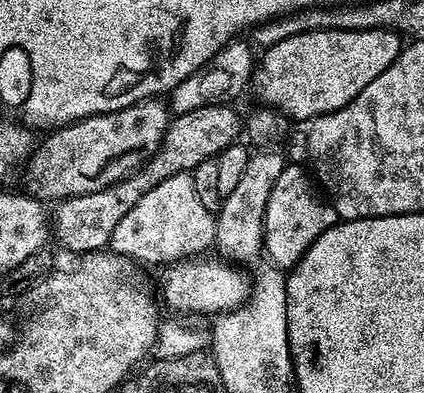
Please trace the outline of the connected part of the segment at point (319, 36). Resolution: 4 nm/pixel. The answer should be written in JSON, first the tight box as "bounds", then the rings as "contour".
{"bounds":[251,30,403,120],"contour":[[[308,30],[279,44],[264,47],[265,54],[256,59],[251,79],[251,90],[257,93],[256,101],[274,106],[286,118],[312,120],[343,108],[379,72],[387,72],[403,49],[402,35],[396,30]]]}

